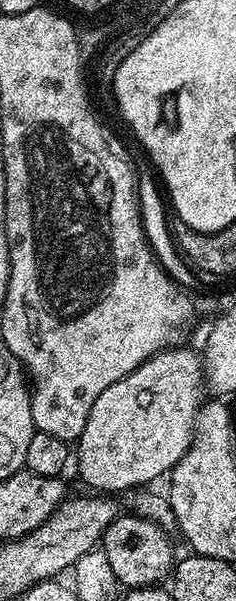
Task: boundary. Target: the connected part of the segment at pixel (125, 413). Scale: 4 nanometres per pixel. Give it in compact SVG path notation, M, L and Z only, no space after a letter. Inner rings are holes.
M188 349L164 350L148 358L94 400L74 450L74 466L80 469L81 480L96 489L93 491L127 492L147 487L155 478L163 479L182 460L196 434L200 407L206 401L201 355Z

